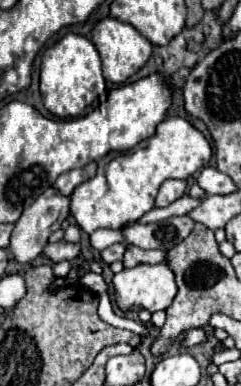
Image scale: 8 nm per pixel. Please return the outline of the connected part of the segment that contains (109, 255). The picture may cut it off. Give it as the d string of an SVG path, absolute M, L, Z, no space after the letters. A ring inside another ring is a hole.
M121 242L121 244L113 244L113 246L105 248L105 250L101 252L101 258L103 258L103 262L111 264L111 262L115 262L115 260L123 260L125 248L127 248L127 244L125 244L125 242Z

